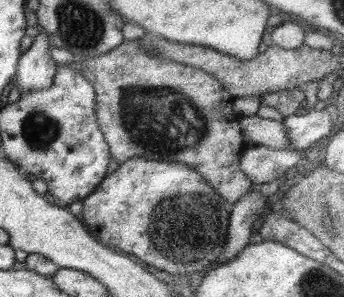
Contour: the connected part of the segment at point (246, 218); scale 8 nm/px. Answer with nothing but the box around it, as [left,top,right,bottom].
[222,192,267,259]

